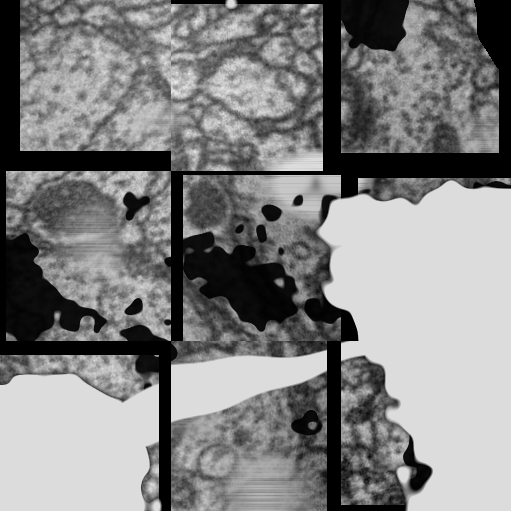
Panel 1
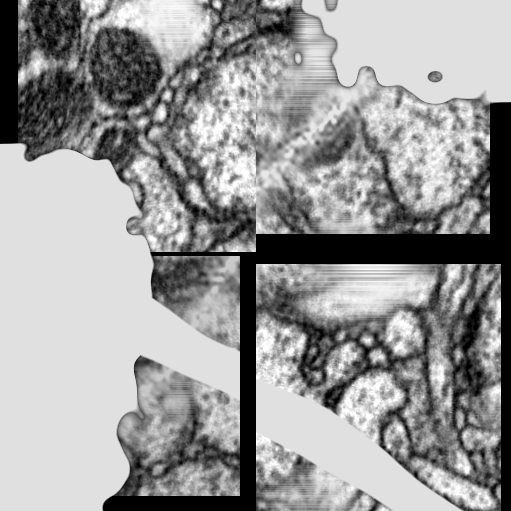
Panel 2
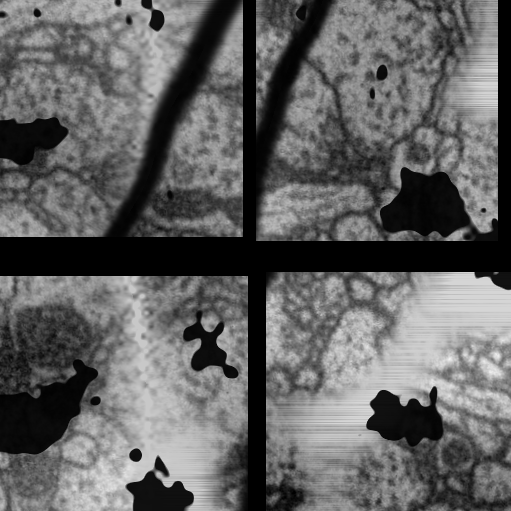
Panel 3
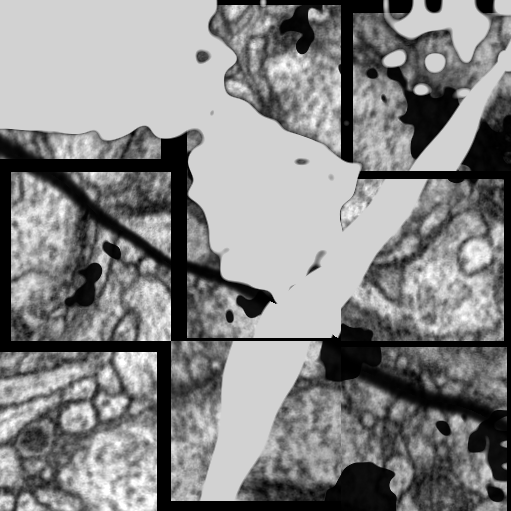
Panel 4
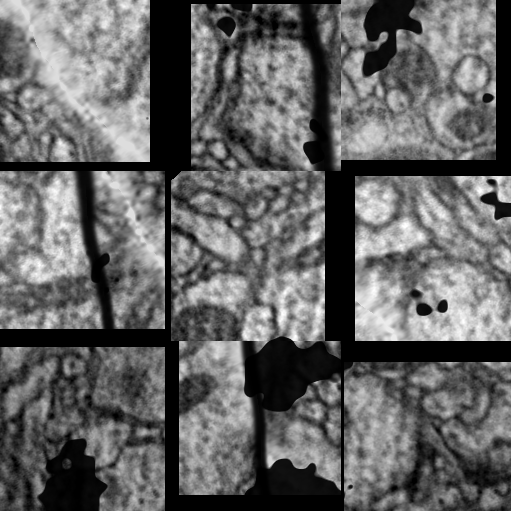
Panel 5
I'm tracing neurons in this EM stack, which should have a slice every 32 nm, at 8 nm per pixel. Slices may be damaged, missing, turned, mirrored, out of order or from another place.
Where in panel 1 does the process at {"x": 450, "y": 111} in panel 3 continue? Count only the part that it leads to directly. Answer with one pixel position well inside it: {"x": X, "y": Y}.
{"x": 103, "y": 16}

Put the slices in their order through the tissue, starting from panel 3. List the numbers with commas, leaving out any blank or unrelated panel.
3, 4, 2, 5, 1

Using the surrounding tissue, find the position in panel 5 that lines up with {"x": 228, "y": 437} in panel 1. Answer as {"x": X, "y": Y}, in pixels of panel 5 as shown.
{"x": 485, "y": 49}

